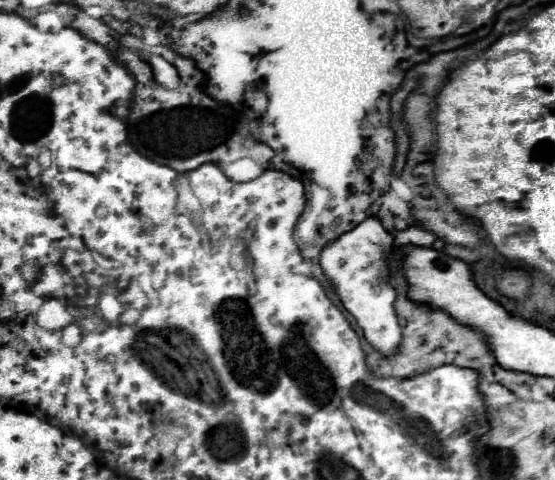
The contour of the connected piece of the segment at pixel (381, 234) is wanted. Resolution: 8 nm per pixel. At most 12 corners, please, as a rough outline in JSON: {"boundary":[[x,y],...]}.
{"boundary":[[378,216],[320,253],[358,324],[398,324]]}

